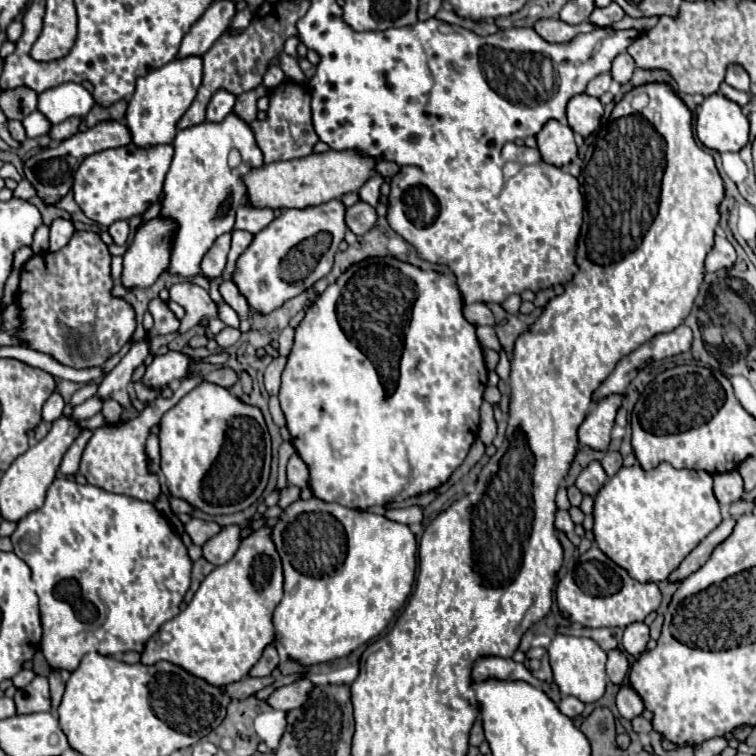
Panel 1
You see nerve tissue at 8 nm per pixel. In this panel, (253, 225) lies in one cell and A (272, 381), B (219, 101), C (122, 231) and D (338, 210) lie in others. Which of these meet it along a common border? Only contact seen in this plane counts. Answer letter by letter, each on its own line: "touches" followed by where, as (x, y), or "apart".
A: apart
B: apart
C: apart
D: touches (267, 225)

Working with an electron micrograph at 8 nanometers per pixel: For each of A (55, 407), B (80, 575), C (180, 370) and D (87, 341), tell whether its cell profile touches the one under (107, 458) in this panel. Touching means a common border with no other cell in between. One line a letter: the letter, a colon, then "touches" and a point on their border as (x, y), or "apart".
A: apart
B: touches (120, 493)
C: touches (181, 380)
D: apart

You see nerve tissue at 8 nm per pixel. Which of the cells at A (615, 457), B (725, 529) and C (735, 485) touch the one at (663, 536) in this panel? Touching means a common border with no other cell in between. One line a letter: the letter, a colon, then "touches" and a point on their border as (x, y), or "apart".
A: touches (615, 472)
B: touches (694, 547)
C: touches (714, 493)

